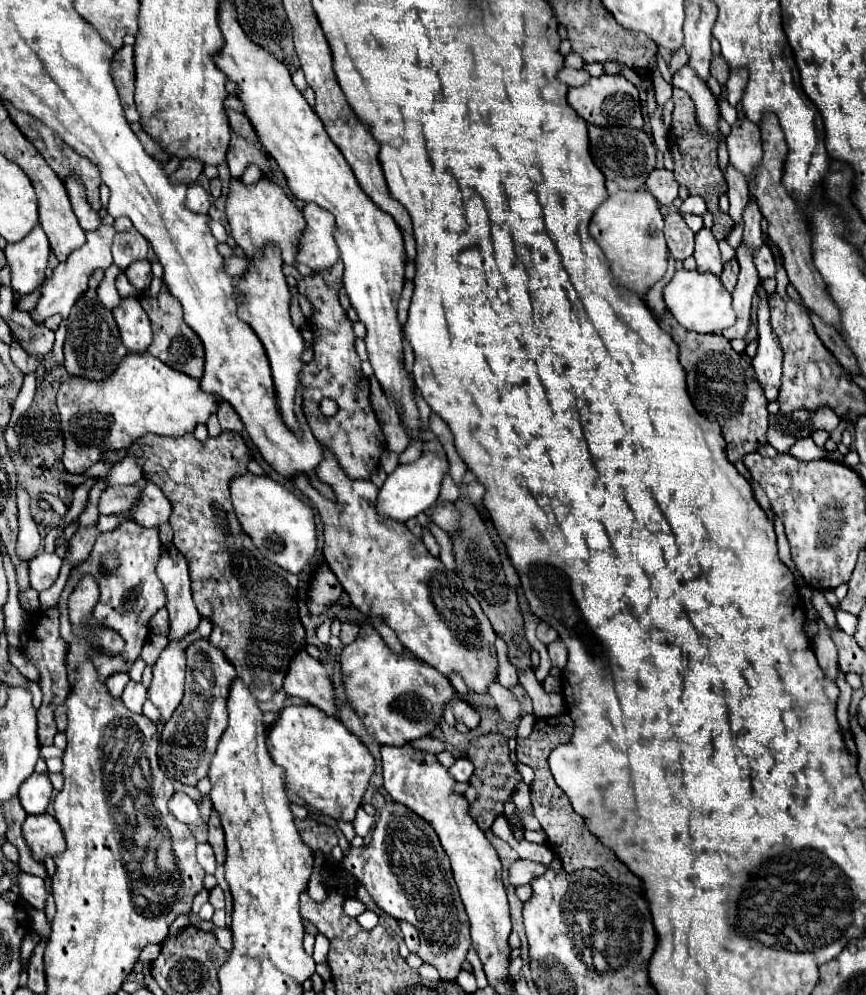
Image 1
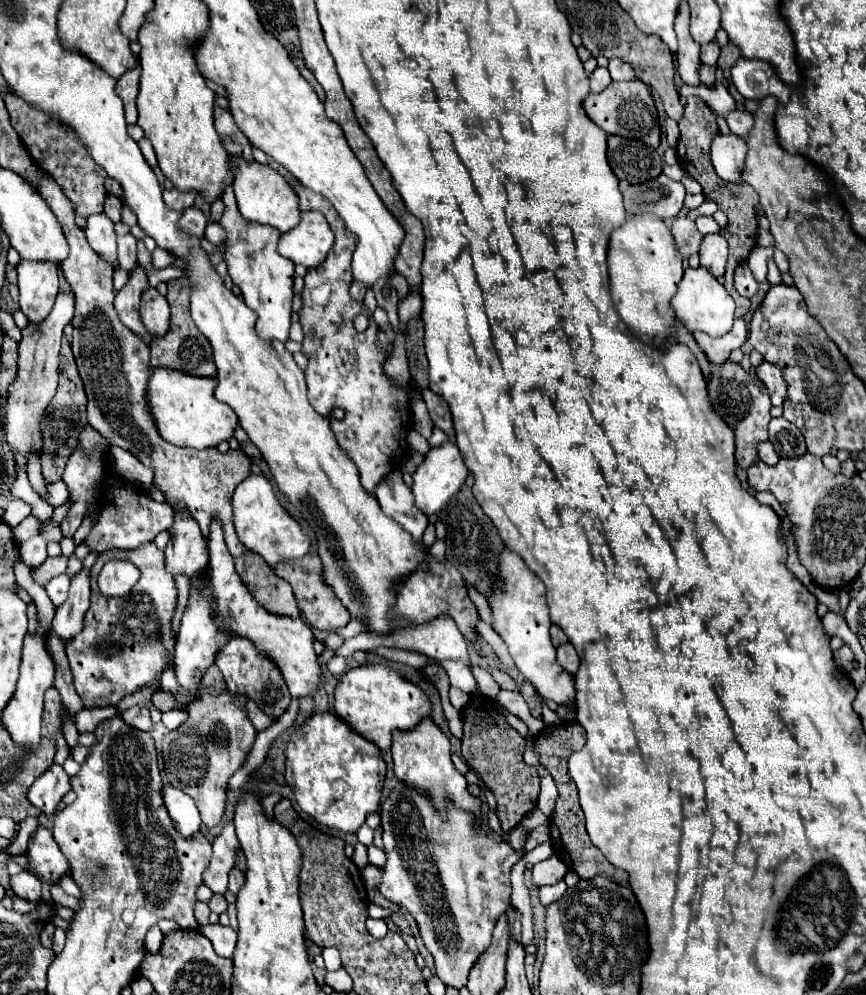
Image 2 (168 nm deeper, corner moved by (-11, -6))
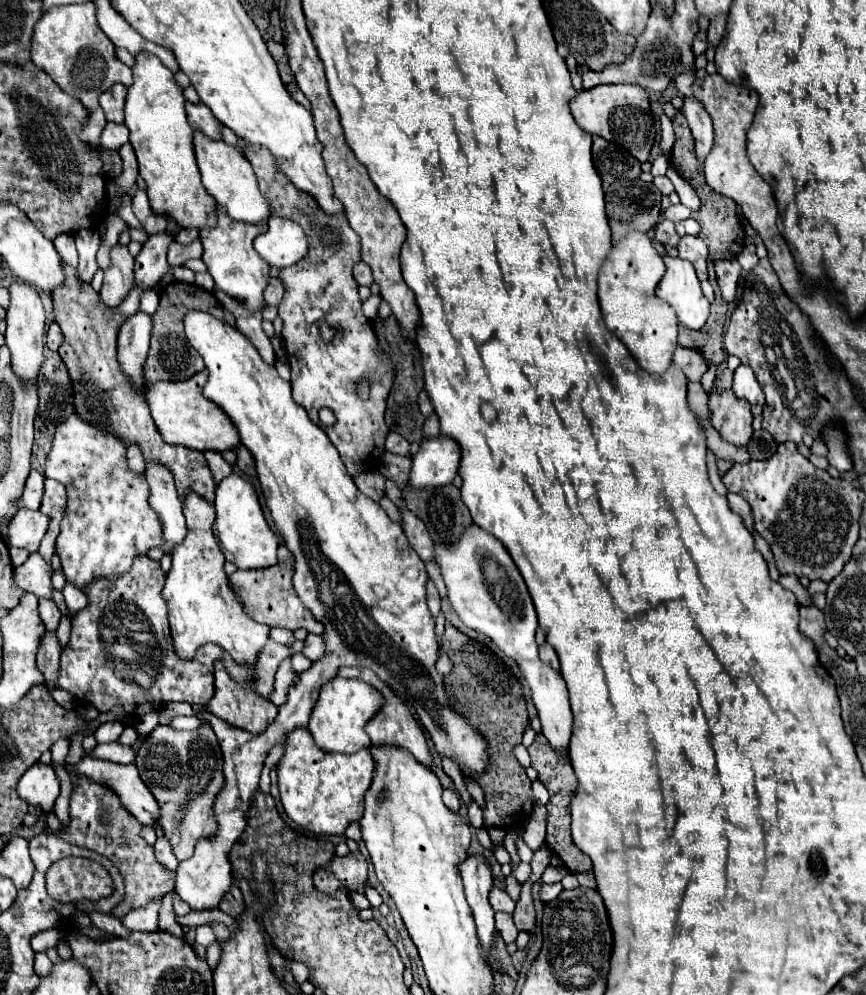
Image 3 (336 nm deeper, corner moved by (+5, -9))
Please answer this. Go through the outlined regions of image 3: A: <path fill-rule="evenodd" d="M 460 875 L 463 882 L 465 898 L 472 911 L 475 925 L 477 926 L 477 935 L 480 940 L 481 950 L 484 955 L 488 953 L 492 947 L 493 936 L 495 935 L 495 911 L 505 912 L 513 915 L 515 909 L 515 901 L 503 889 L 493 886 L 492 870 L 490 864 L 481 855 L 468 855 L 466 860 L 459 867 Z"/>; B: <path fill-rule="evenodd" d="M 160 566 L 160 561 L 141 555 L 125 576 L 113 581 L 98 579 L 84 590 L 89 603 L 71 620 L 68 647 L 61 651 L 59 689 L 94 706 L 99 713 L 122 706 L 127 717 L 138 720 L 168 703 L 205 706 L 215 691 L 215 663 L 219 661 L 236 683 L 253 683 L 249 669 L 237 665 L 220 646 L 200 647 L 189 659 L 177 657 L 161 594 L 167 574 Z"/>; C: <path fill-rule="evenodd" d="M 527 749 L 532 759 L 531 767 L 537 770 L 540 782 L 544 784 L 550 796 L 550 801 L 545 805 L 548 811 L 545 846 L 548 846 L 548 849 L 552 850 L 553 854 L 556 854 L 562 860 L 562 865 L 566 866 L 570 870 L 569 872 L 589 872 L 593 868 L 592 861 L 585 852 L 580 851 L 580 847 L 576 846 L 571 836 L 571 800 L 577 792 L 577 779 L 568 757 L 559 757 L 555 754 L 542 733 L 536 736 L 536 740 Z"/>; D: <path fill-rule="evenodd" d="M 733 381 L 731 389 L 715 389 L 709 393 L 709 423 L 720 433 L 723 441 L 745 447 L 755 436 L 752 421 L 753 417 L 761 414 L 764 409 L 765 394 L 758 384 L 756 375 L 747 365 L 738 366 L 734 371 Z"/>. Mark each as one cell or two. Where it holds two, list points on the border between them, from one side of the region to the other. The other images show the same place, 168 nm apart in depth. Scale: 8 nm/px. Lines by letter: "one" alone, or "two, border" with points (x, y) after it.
A: two, border (493, 886), (488, 892), (488, 900), (494, 911)
B: one
C: one
D: two, border (731, 388), (732, 392), (739, 399), (747, 403), (748, 409), (753, 416)

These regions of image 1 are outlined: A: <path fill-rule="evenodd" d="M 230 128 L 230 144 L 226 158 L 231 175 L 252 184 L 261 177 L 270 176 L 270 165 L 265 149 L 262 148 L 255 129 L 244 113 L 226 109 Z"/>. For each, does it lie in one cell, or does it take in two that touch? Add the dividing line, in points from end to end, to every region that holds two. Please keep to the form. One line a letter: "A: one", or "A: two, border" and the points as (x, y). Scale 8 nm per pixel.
A: two, border (263, 175), (255, 163), (250, 163), (244, 169), (240, 178)

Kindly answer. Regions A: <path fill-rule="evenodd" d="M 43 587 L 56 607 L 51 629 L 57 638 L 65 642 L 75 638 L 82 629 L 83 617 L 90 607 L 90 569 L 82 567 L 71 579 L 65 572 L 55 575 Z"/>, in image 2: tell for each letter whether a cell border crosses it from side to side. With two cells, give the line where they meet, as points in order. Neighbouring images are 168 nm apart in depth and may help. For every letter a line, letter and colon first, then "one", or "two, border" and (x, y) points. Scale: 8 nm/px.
A: two, border (71, 579), (65, 600), (56, 608)

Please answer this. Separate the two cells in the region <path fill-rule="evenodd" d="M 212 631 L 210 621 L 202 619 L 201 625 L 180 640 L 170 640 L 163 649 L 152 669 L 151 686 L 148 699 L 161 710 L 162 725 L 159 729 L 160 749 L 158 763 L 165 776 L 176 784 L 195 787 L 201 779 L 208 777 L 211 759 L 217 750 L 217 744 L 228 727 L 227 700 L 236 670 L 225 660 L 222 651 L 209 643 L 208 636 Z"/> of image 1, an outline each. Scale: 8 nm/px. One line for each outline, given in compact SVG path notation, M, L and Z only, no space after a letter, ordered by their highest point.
M202 619L201 625L180 640L170 640L152 669L148 699L161 710L162 723L169 720L184 697L186 680L186 651L212 631L210 621Z
M203 638L187 648L186 651L186 680L184 683L184 697L177 706L177 710L162 723L159 729L160 749L158 750L158 763L165 776L176 784L195 787L201 779L208 777L211 759L217 750L217 744L225 729L228 727L227 700L230 687L237 678L236 670L229 661L225 660L222 651L209 643L208 638Z

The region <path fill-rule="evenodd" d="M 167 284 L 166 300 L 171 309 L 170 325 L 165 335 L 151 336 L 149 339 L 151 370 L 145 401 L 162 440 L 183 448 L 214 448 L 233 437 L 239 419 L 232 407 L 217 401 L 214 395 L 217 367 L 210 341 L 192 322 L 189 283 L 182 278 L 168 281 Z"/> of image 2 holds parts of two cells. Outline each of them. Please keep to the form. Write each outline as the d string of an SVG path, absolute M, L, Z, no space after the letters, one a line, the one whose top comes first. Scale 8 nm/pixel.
M182 278L168 281L167 284L166 300L171 309L170 325L165 335L151 336L149 339L151 368L167 367L187 375L217 378L217 367L214 363L210 341L198 330L198 327L196 327L196 324L191 319L189 309L191 289L189 283L186 282L186 279Z
M167 367L151 368L145 401L147 401L149 412L162 440L177 447L191 447L202 450L209 447L217 447L222 441L227 441L230 437L233 437L235 427L239 424L239 419L232 407L217 401L214 395L216 385L217 378L214 377L187 375Z

